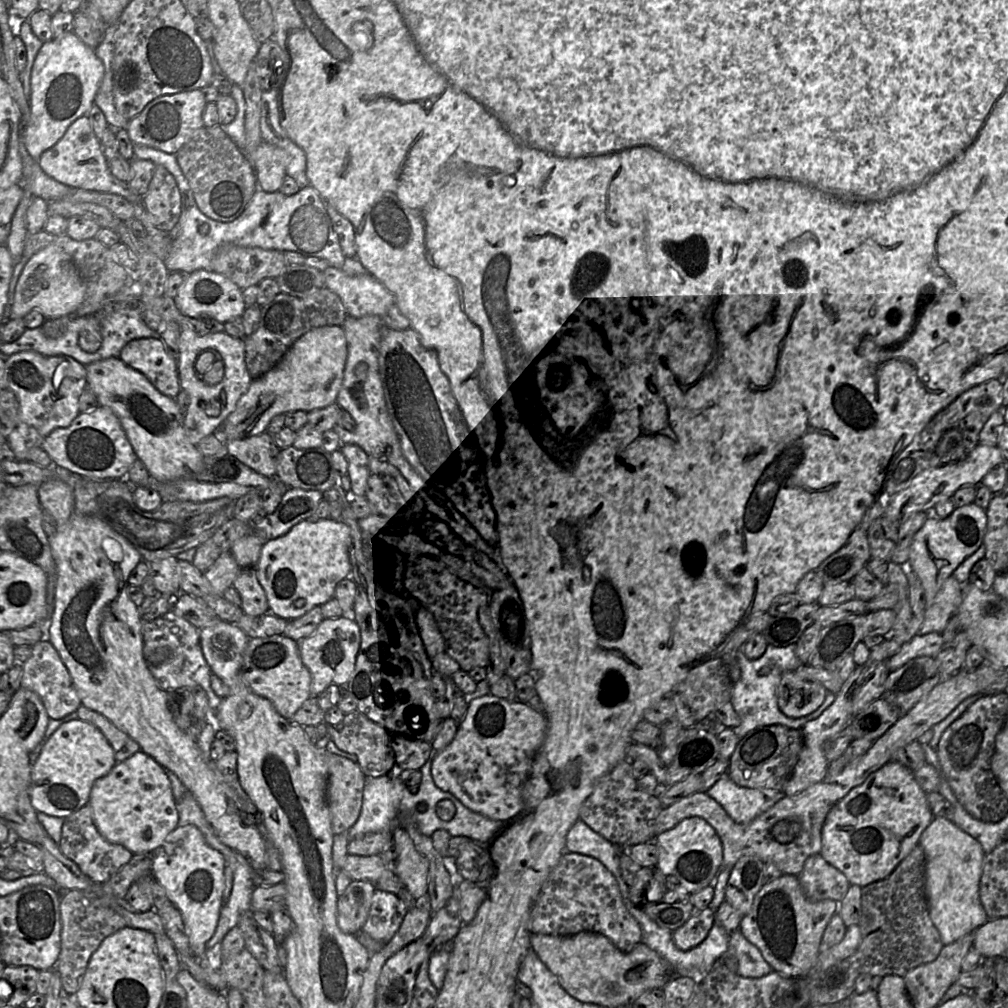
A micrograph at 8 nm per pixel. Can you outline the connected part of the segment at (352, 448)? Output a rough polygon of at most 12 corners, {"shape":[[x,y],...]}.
{"shape":[[342,444],[351,497],[365,496],[369,456],[356,444]]}

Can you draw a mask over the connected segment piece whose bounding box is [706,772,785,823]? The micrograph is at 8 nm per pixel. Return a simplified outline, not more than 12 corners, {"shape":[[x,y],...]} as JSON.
{"shape":[[727,772],[706,794],[737,823],[750,822],[785,796],[738,786]]}

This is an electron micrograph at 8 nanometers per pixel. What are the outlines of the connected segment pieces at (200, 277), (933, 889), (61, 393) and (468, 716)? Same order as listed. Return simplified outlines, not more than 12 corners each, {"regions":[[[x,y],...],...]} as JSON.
{"regions":[[[206,269],[186,275],[173,299],[183,315],[241,319],[241,289]],[[943,817],[918,845],[929,916],[948,945],[989,920],[985,852]],[[21,351],[3,358],[19,403],[6,431],[25,461],[79,415],[86,366]],[[469,696],[435,785],[507,821],[548,726],[545,714]]]}

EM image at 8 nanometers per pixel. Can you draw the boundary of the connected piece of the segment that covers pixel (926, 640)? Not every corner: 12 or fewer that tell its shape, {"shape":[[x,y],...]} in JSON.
{"shape":[[940,633],[916,634],[887,660],[894,671],[945,646]]}

